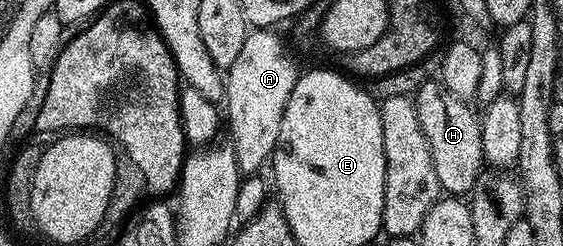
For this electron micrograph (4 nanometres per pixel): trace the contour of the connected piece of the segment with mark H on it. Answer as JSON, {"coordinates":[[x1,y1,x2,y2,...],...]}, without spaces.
{"coordinates":[[438,80,424,83,413,95,420,128,432,152,438,185,447,195,466,196,471,193,476,180,484,173,482,157,482,124,479,115,469,110,463,99,451,94]]}

